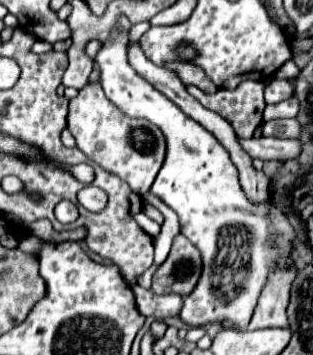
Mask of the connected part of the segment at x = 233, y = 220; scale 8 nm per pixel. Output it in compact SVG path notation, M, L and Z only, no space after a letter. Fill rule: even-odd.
M121 17L119 29L103 43L95 61L101 67L101 85L107 99L127 117L157 125L167 143L165 161L151 191L179 215L181 233L201 251L203 259L201 277L193 293L185 297L179 319L189 327L231 321L235 327L245 329L269 273L285 269L289 259L297 263L293 225L289 225L285 213L277 209L275 191L269 191L267 201L253 203L243 191L237 167L231 163L225 147L221 147L203 125L185 117L163 93L157 93L149 81L133 73L127 61L129 27L131 23Z

